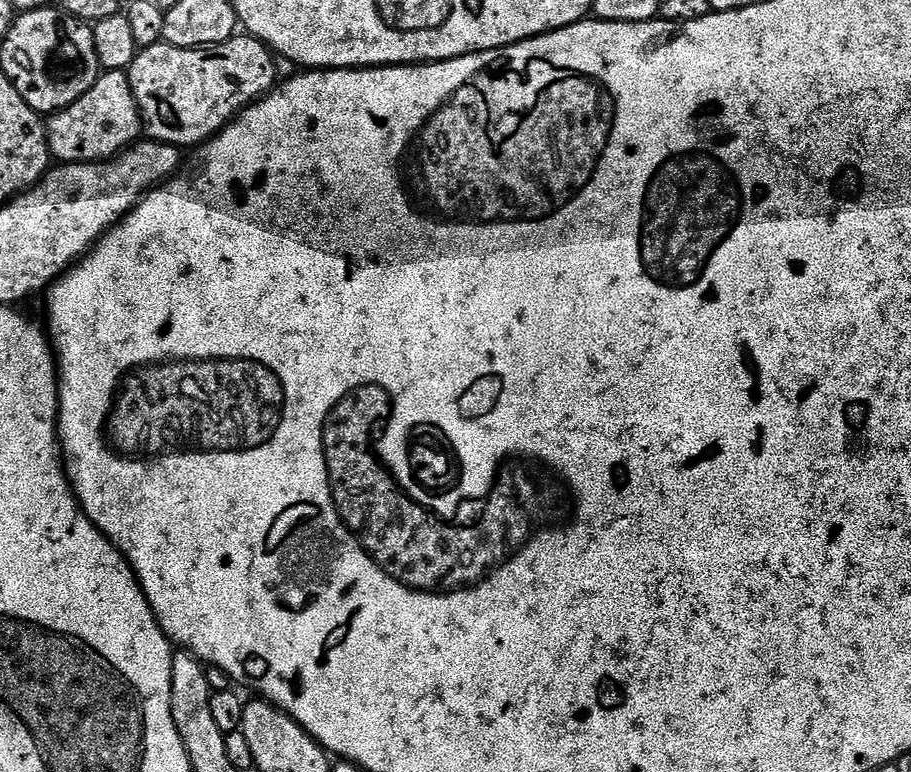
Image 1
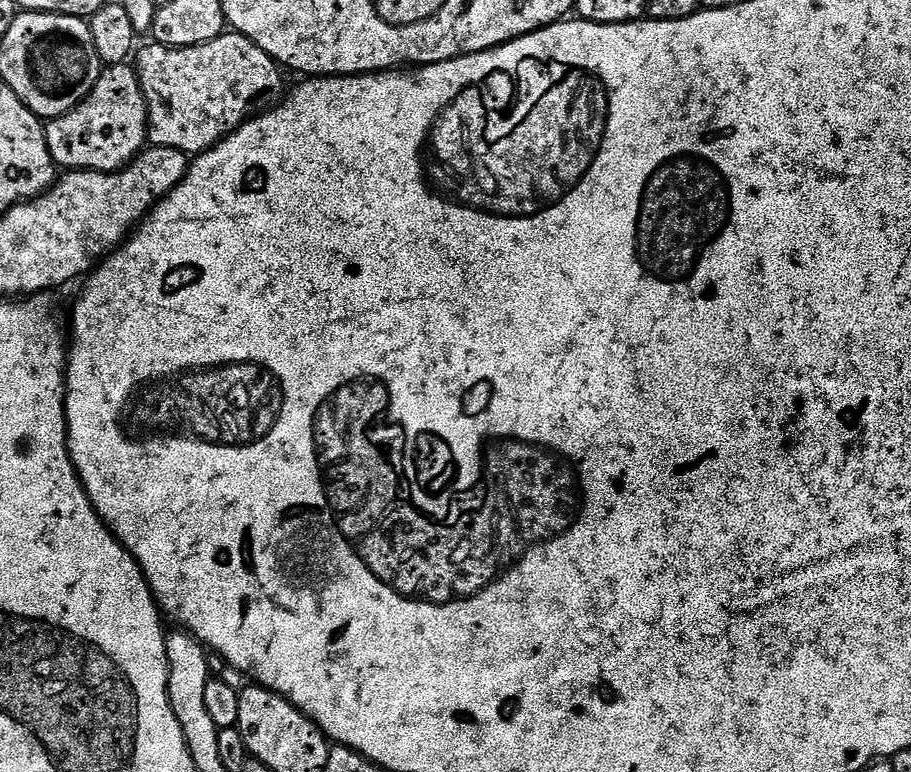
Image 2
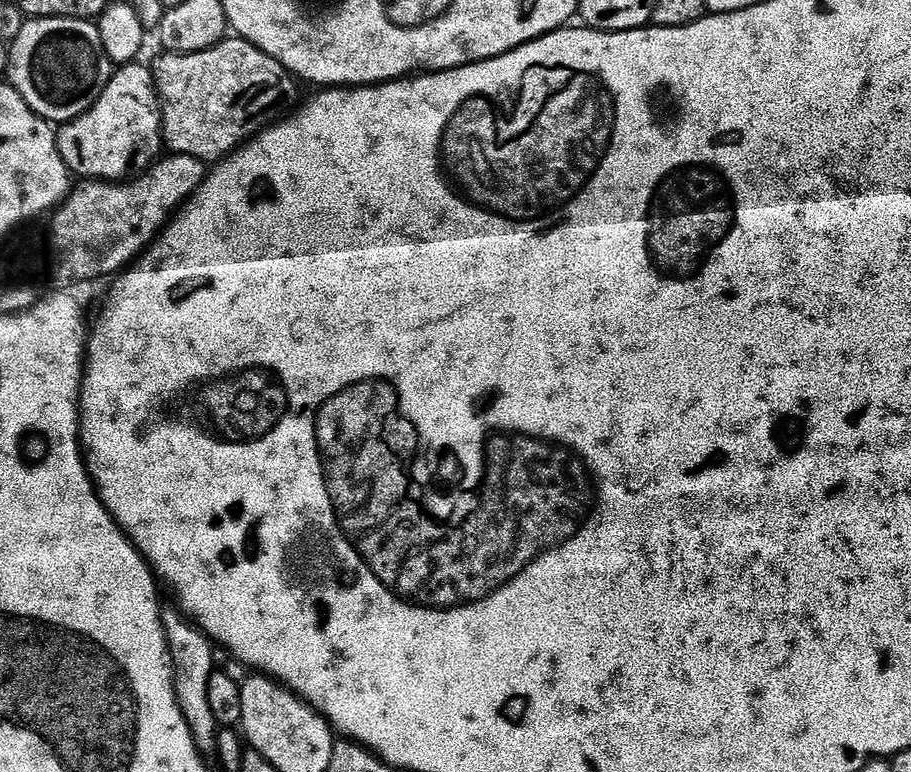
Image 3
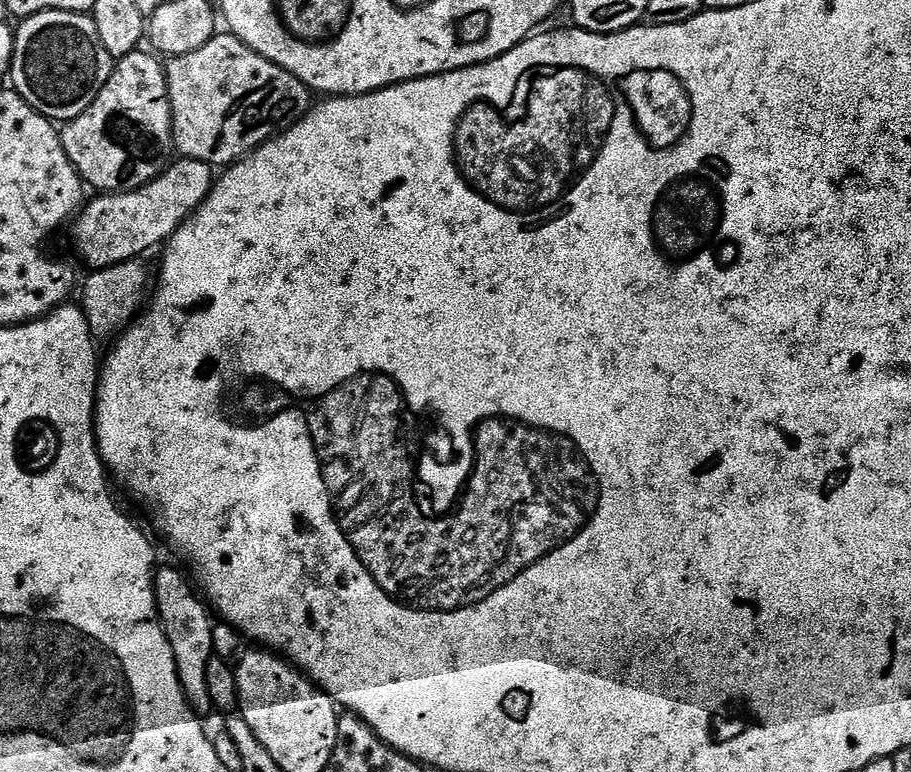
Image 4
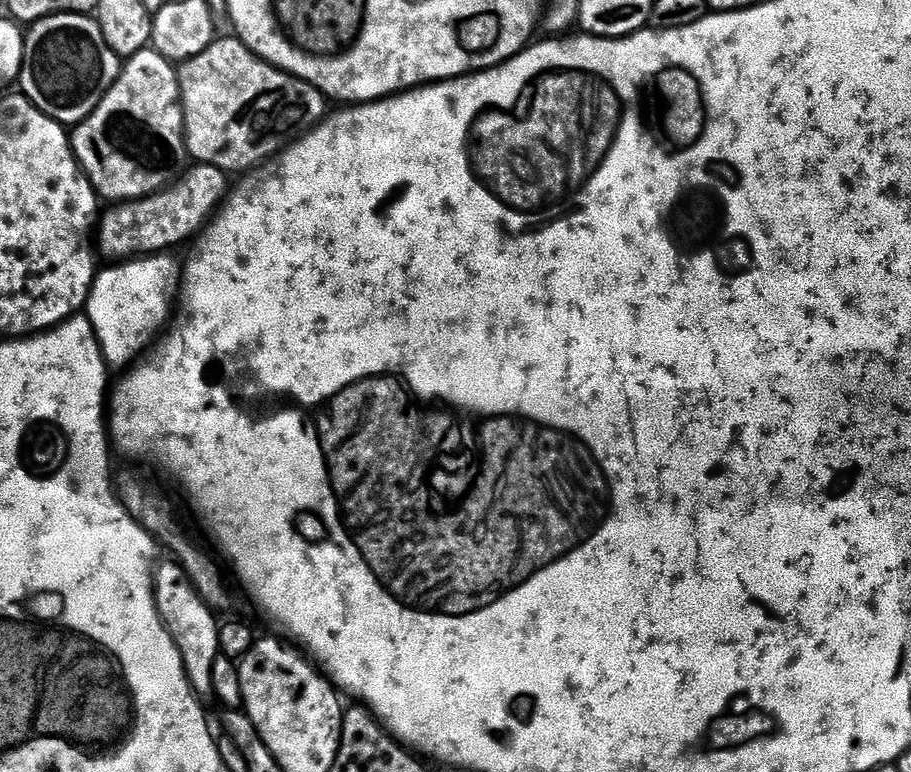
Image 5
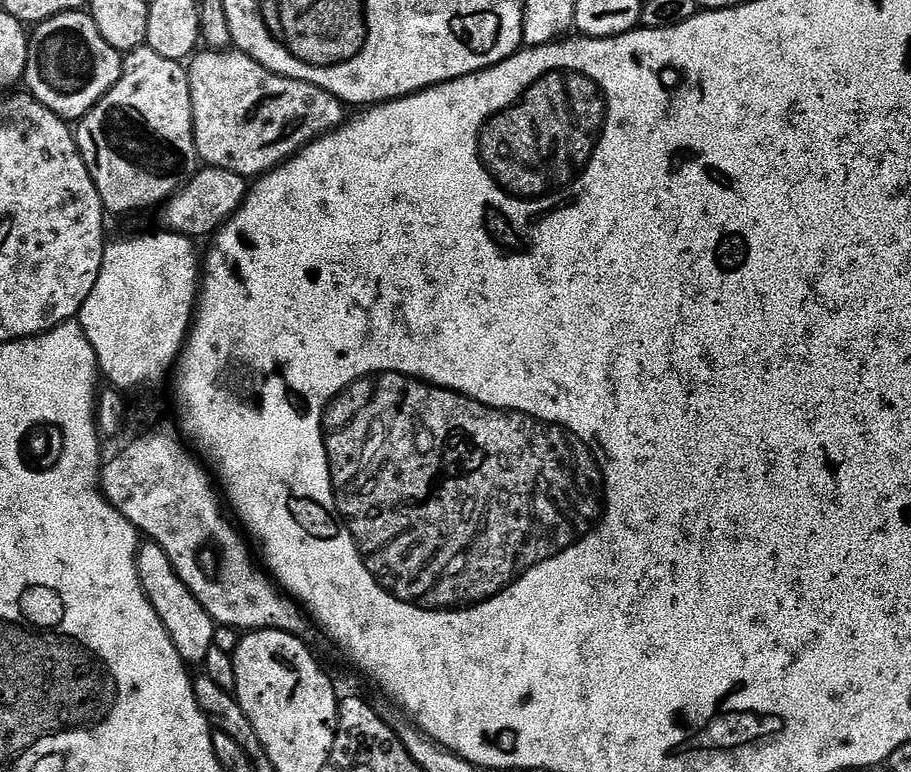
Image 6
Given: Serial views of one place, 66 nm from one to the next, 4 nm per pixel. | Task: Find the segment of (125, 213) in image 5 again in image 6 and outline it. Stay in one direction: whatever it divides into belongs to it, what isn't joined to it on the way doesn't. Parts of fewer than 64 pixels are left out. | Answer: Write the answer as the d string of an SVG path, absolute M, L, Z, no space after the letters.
M201 167L189 184L185 184L171 200L163 205L163 227L189 238L211 237L219 232L221 224L230 219L240 209L250 187L243 176L221 168Z

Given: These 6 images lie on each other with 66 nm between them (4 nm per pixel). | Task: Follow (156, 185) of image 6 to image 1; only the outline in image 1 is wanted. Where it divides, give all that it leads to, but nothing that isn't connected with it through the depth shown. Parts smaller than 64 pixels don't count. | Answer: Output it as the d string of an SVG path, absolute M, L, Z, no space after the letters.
M125 71L104 72L78 102L51 113L46 120L48 151L53 161L62 164L94 164L113 159L141 136L140 111Z

